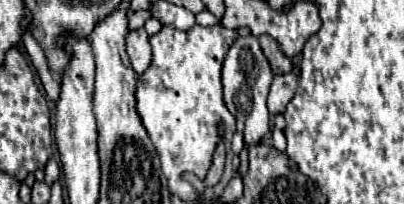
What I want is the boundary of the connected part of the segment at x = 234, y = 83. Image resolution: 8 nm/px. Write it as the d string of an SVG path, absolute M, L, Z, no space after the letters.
M236 38L236 42L230 46L224 66L222 66L222 86L224 86L224 102L230 114L244 122L244 142L246 146L258 144L260 138L270 130L270 114L266 108L266 98L272 84L272 70L268 60L264 60L262 48L258 44L258 38Z

